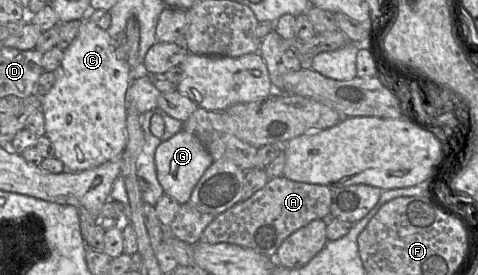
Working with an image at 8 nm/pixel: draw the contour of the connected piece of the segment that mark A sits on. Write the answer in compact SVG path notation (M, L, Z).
M275 177L248 199L218 214L203 231L200 242L231 243L273 259L282 242L293 232L313 220L330 217L331 199L332 190L325 185Z

